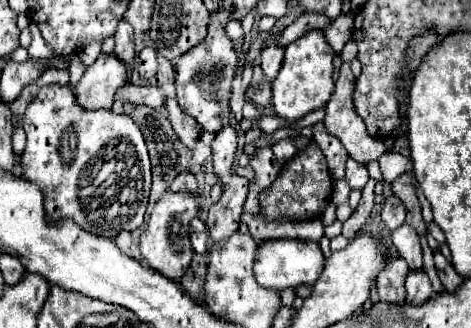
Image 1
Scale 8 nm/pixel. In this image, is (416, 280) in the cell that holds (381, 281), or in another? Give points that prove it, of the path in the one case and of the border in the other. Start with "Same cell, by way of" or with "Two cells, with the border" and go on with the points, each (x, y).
Two cells, with the border (407, 301), (405, 281), (409, 269)

